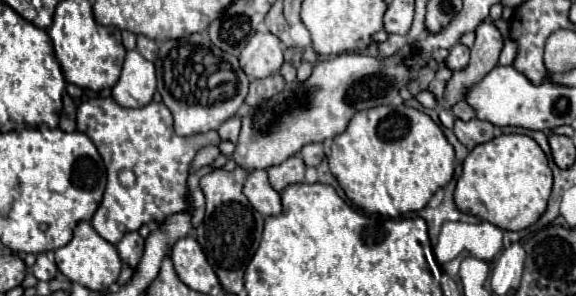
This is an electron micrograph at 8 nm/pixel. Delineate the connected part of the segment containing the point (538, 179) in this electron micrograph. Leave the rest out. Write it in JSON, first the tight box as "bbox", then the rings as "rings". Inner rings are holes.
{"bbox":[454,135,552,231],"rings":[[[500,135],[488,143],[474,147],[470,155],[464,159],[464,169],[462,169],[462,177],[456,183],[454,201],[460,211],[466,211],[478,217],[480,221],[494,223],[500,229],[520,231],[530,227],[542,217],[550,193],[552,193],[552,171],[548,167],[548,157],[540,149],[540,145],[528,135]]]}

